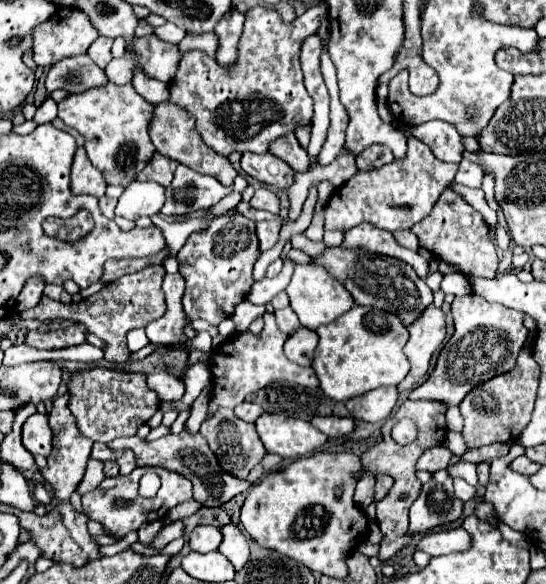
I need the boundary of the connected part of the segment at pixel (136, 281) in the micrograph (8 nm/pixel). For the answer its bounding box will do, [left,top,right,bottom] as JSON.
[19,265,165,363]

